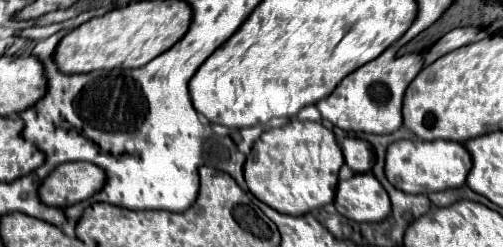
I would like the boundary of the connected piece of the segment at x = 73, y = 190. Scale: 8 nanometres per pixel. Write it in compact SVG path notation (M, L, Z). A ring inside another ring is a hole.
M63 163L39 185L39 201L49 207L65 209L73 203L89 199L105 183L105 173L91 163Z

